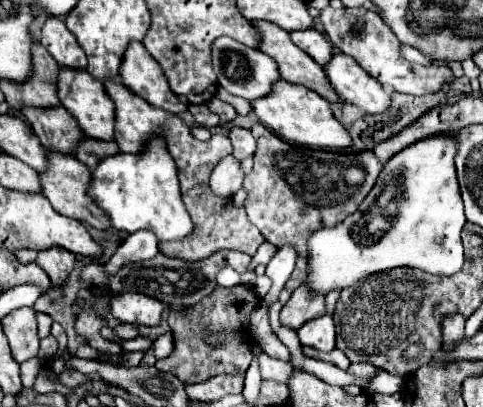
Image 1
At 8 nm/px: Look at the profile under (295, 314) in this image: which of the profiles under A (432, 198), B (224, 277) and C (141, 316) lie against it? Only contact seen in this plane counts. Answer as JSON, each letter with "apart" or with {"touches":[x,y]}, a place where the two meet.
{"A":{"touches":[312,293]},"B":"apart","C":"apart"}

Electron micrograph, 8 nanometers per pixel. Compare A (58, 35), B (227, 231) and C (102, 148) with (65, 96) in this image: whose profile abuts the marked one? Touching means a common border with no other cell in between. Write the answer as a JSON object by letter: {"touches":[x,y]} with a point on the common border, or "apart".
{"A":{"touches":[73,68]},"B":{"touches":[114,108]},"C":{"touches":[98,138]}}

